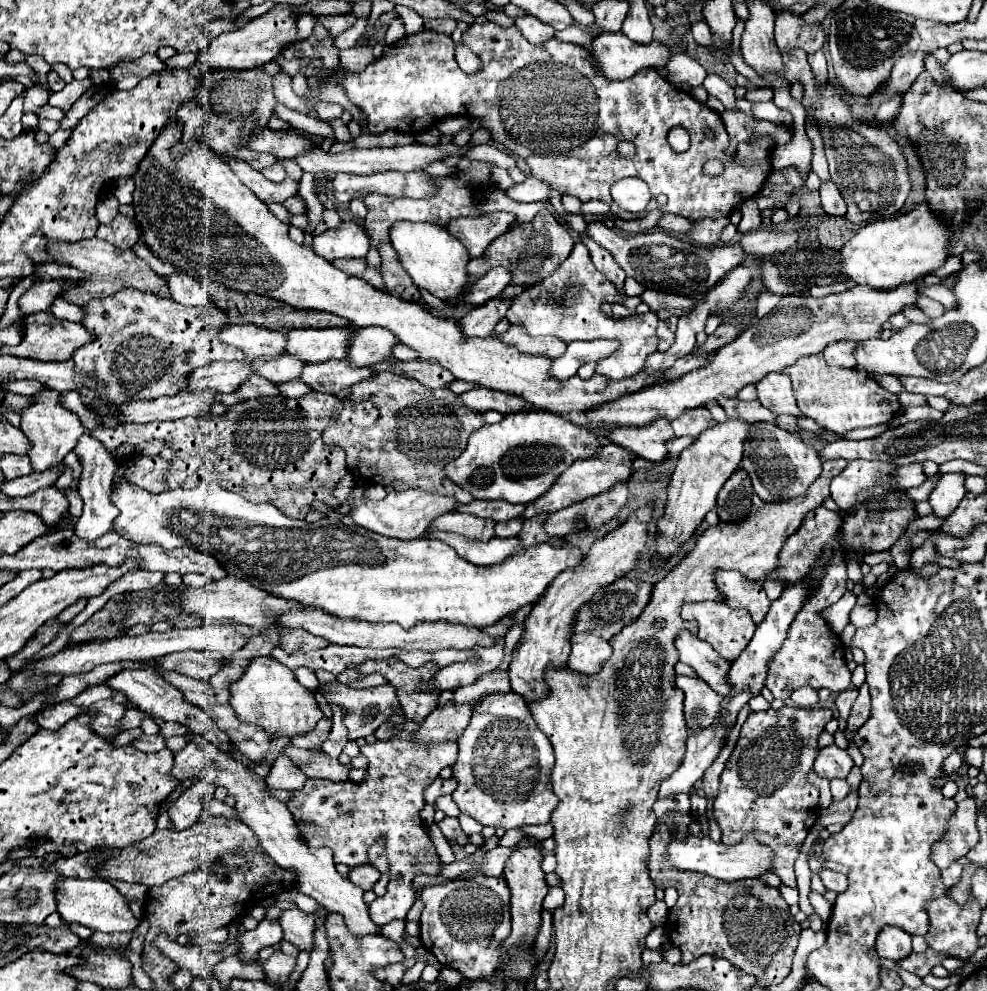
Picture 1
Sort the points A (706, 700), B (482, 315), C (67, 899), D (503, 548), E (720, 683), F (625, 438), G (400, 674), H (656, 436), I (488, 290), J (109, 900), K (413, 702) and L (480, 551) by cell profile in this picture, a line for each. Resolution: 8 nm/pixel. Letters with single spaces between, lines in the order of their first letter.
A
B
C J
D L
E
F H
G K
I

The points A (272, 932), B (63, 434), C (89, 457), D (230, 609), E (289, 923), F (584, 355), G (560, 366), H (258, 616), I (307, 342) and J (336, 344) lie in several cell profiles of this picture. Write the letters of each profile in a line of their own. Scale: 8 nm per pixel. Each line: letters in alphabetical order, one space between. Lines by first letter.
A
B
C
D H
E
F G
I J

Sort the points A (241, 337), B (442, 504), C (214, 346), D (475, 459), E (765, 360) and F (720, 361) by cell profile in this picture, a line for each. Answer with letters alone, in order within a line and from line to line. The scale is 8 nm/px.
A
B
C
D
E F

